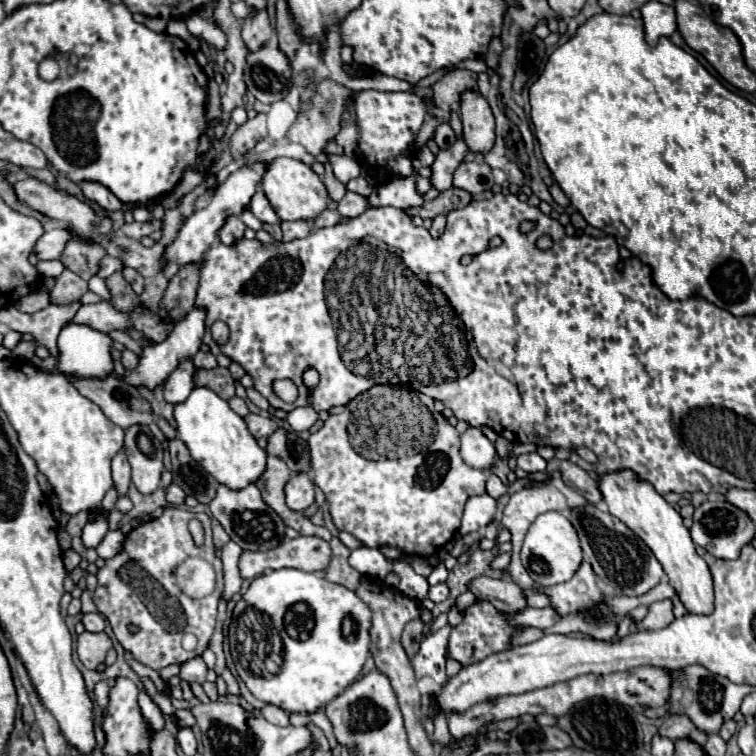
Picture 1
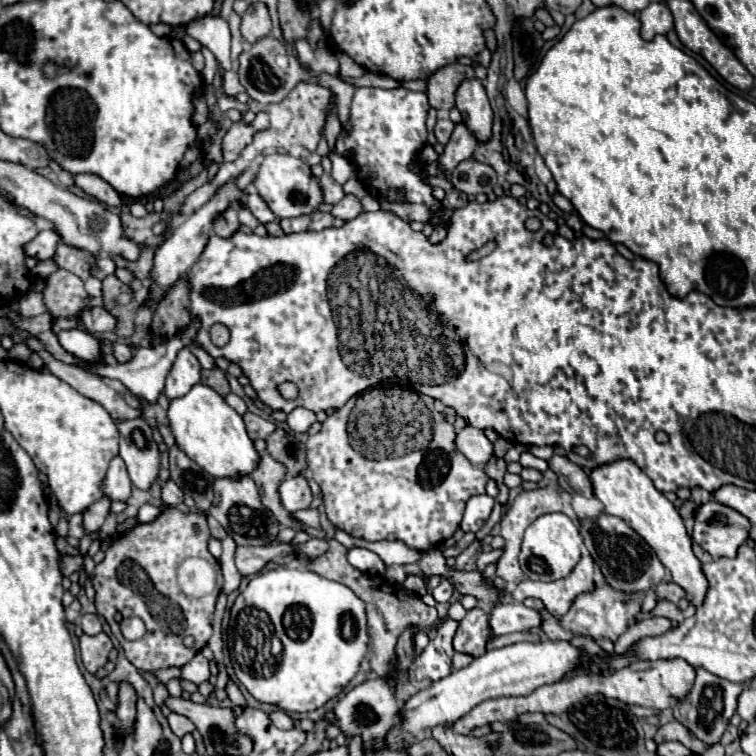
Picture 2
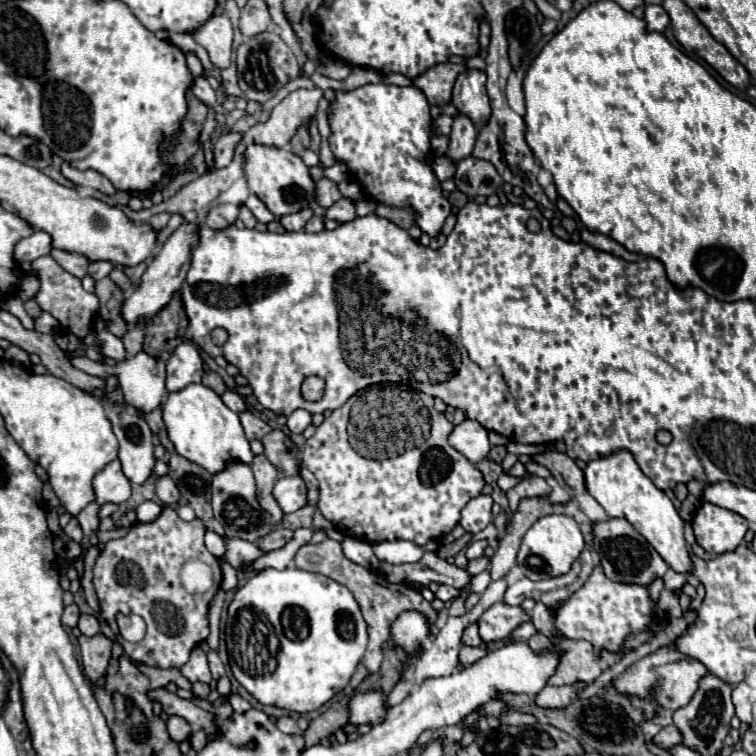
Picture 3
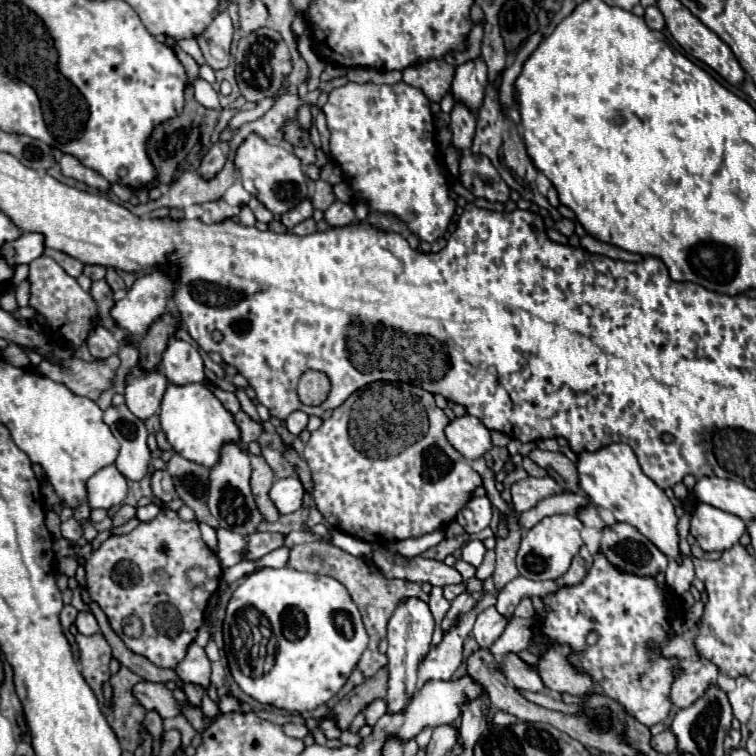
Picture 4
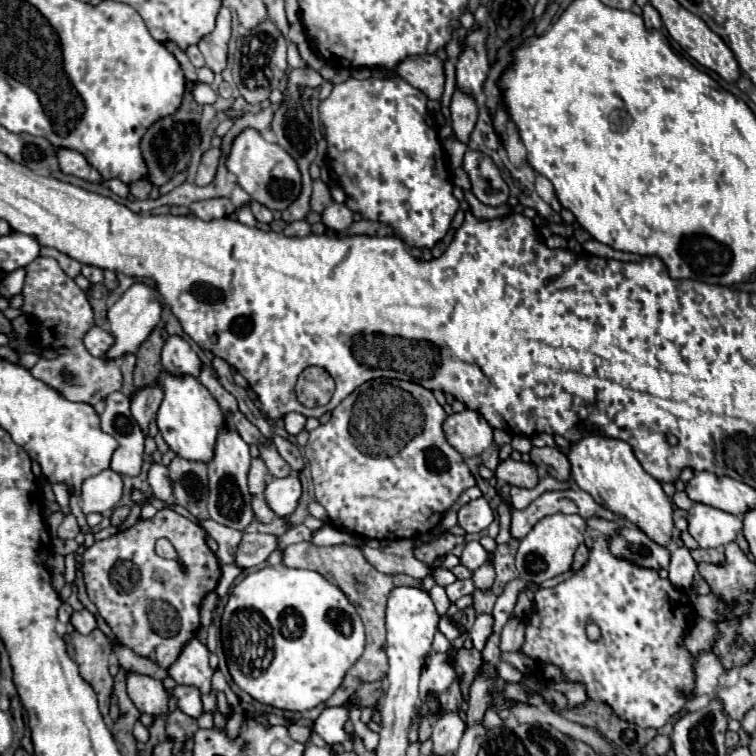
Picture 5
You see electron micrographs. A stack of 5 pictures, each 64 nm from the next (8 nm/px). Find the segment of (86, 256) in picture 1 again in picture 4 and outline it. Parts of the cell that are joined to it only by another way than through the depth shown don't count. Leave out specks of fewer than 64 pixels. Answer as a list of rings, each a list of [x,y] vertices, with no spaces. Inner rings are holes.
[[[46,248],[44,250],[44,256],[50,256],[50,258],[54,258],[72,278],[78,278],[80,274],[82,274],[82,268],[84,268],[84,264],[80,262],[80,260],[76,260],[76,258],[72,258],[72,256],[68,256],[68,254],[64,254],[64,252],[58,252],[58,250],[52,250],[52,248]]]

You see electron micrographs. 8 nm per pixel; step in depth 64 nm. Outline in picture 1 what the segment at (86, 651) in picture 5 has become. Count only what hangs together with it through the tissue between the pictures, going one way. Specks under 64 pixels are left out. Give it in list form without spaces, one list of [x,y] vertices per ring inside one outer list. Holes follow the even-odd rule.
[[[84,632],[78,636],[78,656],[88,670],[96,670],[106,660],[106,652],[112,648],[112,640],[106,632]]]

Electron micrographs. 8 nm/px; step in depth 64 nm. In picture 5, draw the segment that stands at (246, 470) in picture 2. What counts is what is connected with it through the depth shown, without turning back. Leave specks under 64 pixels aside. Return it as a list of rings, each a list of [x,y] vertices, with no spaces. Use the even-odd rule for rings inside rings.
[[[164,370],[158,376],[158,386],[164,390],[164,400],[156,414],[156,424],[164,442],[170,446],[170,450],[186,460],[212,460],[218,428],[226,422],[226,416],[222,414],[214,396],[198,382],[198,378],[176,376]]]

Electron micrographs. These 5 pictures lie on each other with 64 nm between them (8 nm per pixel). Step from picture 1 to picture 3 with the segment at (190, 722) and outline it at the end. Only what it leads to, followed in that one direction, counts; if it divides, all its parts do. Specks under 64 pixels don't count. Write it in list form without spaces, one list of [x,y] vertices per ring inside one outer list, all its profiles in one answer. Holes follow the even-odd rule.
[[[176,718],[176,722],[174,720],[168,722],[168,734],[176,744],[184,742],[190,736],[190,732],[192,732],[192,728],[188,726],[188,722],[184,718]]]

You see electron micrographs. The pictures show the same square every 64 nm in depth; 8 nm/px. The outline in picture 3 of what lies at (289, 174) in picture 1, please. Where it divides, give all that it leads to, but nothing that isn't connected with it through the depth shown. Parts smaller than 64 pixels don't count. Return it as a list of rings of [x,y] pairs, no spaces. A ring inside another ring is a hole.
[[[248,144],[244,150],[244,174],[248,180],[248,188],[268,206],[274,216],[286,216],[310,206],[314,196],[314,182],[308,174],[308,166],[296,154],[264,146],[264,144]]]

